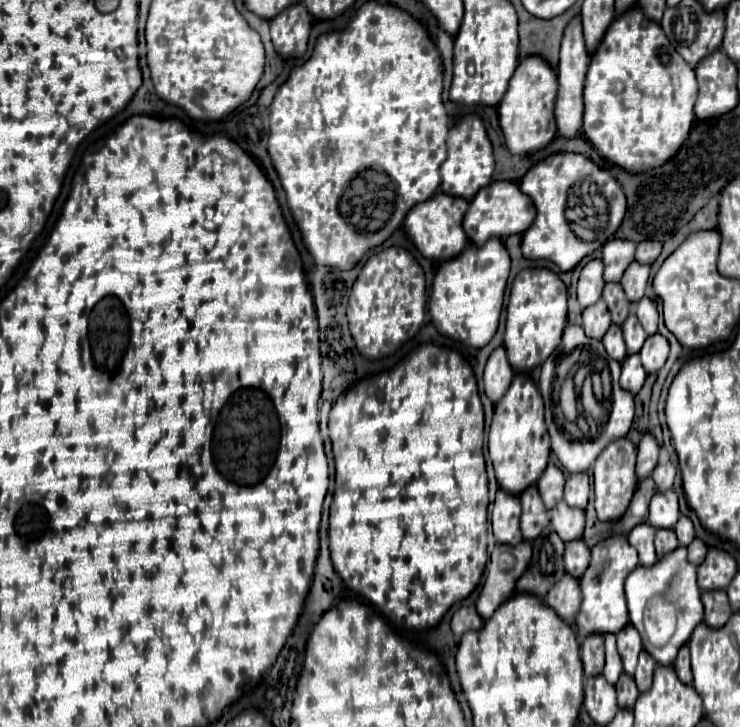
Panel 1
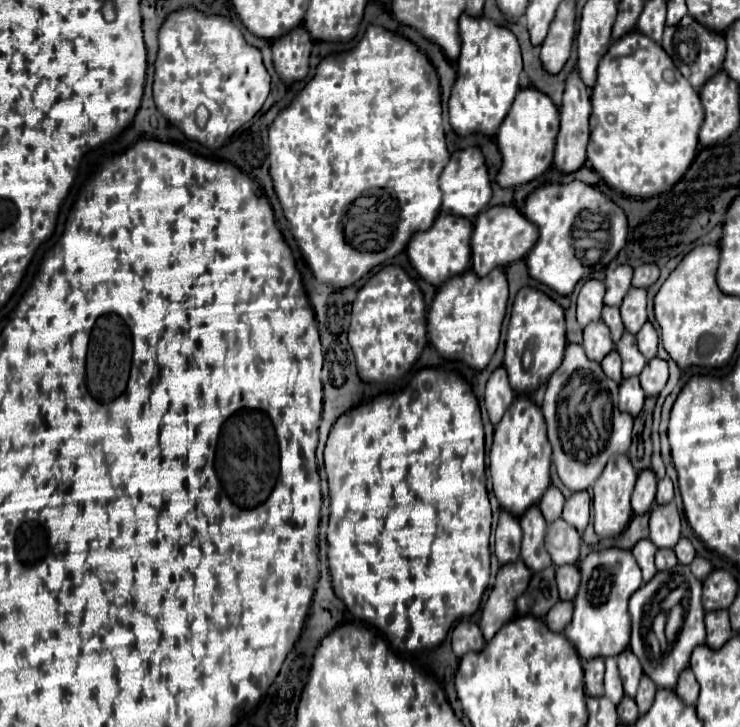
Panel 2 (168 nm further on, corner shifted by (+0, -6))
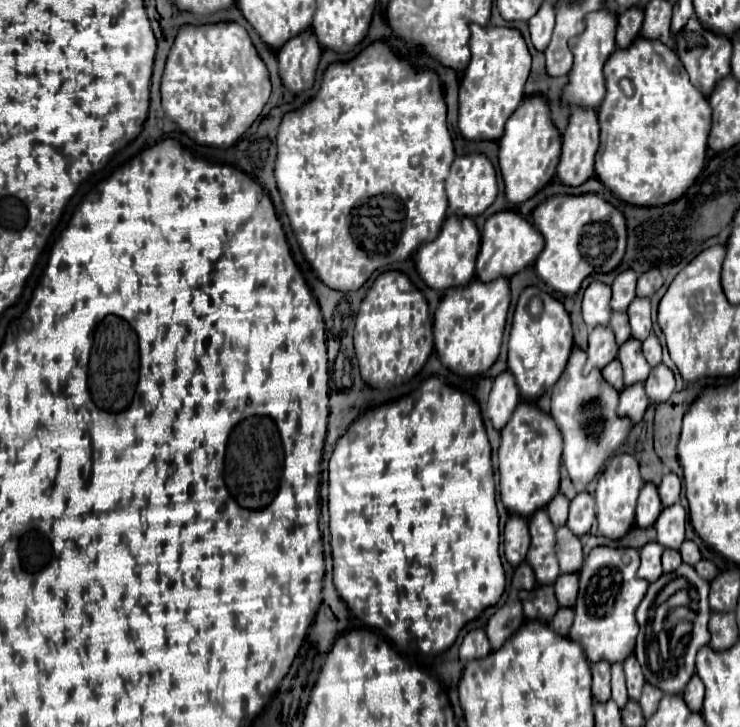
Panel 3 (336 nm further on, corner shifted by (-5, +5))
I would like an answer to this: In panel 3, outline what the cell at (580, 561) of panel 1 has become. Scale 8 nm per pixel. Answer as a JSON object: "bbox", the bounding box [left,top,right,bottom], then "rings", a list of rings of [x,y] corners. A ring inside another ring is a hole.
{"bbox":[556,573,578,605],"rings":[[[562,573],[556,583],[556,599],[560,605],[572,605],[576,603],[576,595],[578,595],[578,573]]]}

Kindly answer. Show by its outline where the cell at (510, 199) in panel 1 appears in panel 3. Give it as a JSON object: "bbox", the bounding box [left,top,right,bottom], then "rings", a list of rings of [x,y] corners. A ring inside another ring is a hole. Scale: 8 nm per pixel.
{"bbox":[476,211,544,281],"rings":[[[498,211],[484,223],[476,275],[480,277],[480,281],[492,281],[492,277],[512,277],[526,265],[534,263],[540,255],[540,249],[544,249],[544,237],[530,221],[526,221],[516,211]]]}

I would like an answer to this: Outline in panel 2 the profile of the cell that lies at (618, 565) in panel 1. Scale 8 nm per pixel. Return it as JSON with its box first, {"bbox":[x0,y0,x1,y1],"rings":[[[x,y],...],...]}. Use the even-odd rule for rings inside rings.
{"bbox":[565,548,641,660],"rings":[[[609,548],[591,552],[583,562],[579,562],[581,586],[573,600],[573,620],[565,628],[567,640],[577,648],[579,656],[591,660],[595,656],[617,656],[629,646],[631,638],[631,618],[627,612],[629,598],[641,588],[641,570],[629,550]]]}

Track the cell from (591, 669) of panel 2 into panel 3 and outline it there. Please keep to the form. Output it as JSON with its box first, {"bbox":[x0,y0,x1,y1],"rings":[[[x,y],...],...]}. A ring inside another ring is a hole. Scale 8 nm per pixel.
{"bbox":[592,661,610,701],"rings":[[[608,661],[592,663],[592,695],[596,701],[610,699],[610,663]]]}

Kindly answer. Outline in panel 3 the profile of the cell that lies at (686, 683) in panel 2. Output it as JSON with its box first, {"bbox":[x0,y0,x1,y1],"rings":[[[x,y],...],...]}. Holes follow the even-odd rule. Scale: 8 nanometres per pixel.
{"bbox":[684,675,704,711],"rings":[[[692,675],[692,679],[688,681],[686,689],[684,689],[684,701],[688,703],[688,707],[692,711],[700,711],[702,709],[702,699],[704,699],[704,683],[698,675]]]}

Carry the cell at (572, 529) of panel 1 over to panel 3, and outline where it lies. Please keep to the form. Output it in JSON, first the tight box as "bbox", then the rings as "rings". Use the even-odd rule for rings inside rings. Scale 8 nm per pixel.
{"bbox":[556,525,584,573],"rings":[[[560,525],[556,529],[556,557],[560,561],[560,571],[562,573],[578,571],[582,561],[584,561],[580,537],[574,535],[568,529],[568,525]]]}

